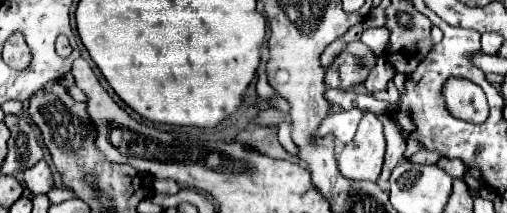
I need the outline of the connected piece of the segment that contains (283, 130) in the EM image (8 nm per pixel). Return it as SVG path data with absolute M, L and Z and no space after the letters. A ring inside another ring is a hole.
M283 122L279 125L278 141L287 151L289 151L289 153L291 153L291 155L293 155L293 157L299 155L299 149L291 138L291 126L289 123Z

